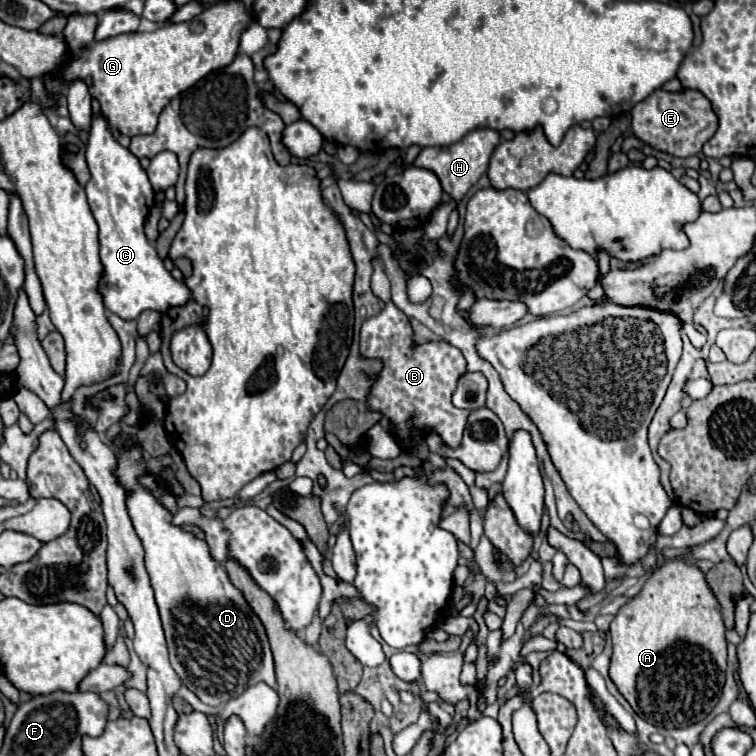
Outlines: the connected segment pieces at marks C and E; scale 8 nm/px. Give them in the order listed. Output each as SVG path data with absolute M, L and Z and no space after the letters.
M102 111L92 115L86 161L92 173L86 183L86 195L92 215L100 227L100 259L104 265L100 291L106 309L122 319L138 319L138 315L146 309L166 311L170 307L186 305L192 297L190 289L164 269L154 245L148 243L144 235L144 221L154 205L154 189L148 175L138 157L114 139L112 127Z
M664 89L654 91L648 99L632 107L632 133L642 143L654 147L656 151L674 157L692 157L702 151L702 145L712 139L718 129L718 117L712 103L694 89L682 89L678 93L668 93Z

